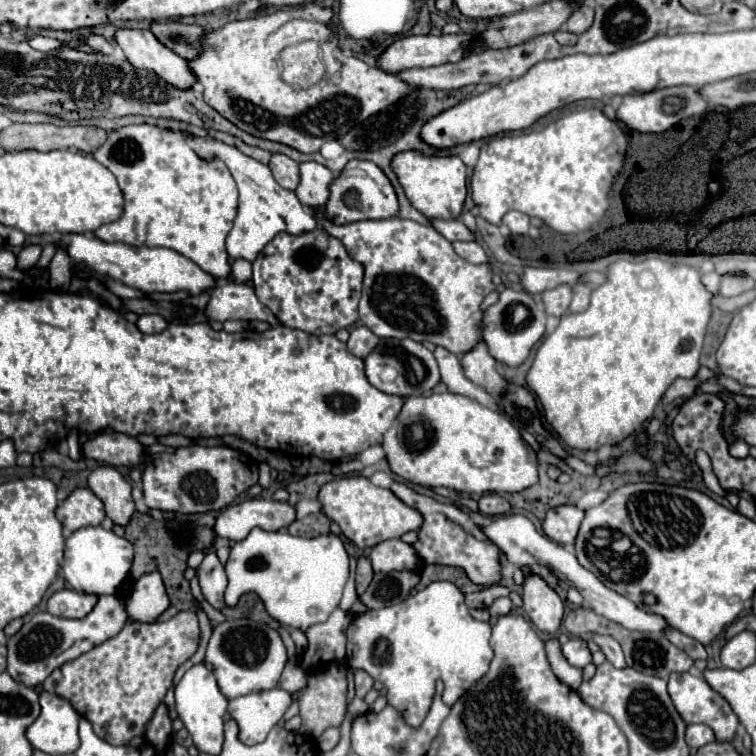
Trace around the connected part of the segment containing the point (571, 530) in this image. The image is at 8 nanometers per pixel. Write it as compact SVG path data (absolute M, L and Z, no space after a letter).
M558 506L548 510L546 520L542 524L548 538L552 538L558 544L574 544L580 522L584 518L584 512L576 506Z

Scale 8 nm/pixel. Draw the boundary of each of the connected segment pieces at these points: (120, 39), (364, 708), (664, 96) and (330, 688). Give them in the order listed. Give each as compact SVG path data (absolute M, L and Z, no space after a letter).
M122 28L116 30L114 40L134 68L156 72L162 80L168 80L168 84L176 84L176 88L190 88L196 82L188 62L176 56L170 48L164 48L150 30Z
M354 698L350 704L348 704L348 714L352 716L352 718L358 718L358 716L362 716L362 714L366 714L368 712L368 704L362 700L362 698Z
M672 86L672 88L662 88L662 90L656 90L656 92L624 96L624 100L622 100L616 116L626 126L630 126L632 130L660 134L660 132L672 128L674 124L678 124L680 120L686 120L690 116L700 116L706 110L708 110L708 102L700 94L698 88L694 88L694 86Z
M330 662L328 668L322 672L308 676L308 686L304 694L300 696L300 718L302 728L300 732L312 738L318 738L326 728L340 726L346 714L346 692L348 692L348 680L346 680L346 668L340 666L344 662Z

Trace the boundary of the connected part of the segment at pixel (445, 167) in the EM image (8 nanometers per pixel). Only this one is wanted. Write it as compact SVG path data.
M406 150L398 152L392 158L392 170L398 176L400 186L404 188L406 198L426 218L452 220L460 216L466 198L466 166L458 156L438 158L438 156L424 156L416 150Z

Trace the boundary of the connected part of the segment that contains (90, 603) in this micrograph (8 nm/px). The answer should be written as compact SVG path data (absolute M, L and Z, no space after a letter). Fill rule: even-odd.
M60 590L50 596L48 612L62 618L84 618L96 606L98 596L88 596L76 590Z

